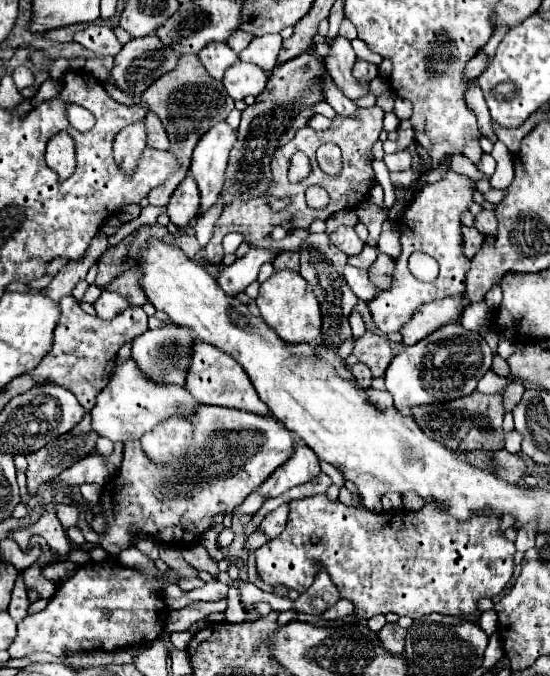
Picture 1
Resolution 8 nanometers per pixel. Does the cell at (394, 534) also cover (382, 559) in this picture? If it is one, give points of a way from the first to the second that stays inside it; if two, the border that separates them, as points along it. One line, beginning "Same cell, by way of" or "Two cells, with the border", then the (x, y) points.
Same cell, by way of (386, 545)

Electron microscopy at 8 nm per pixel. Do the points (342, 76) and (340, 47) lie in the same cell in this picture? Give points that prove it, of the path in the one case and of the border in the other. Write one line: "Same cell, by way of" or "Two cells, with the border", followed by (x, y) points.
Same cell, by way of (342, 62)

